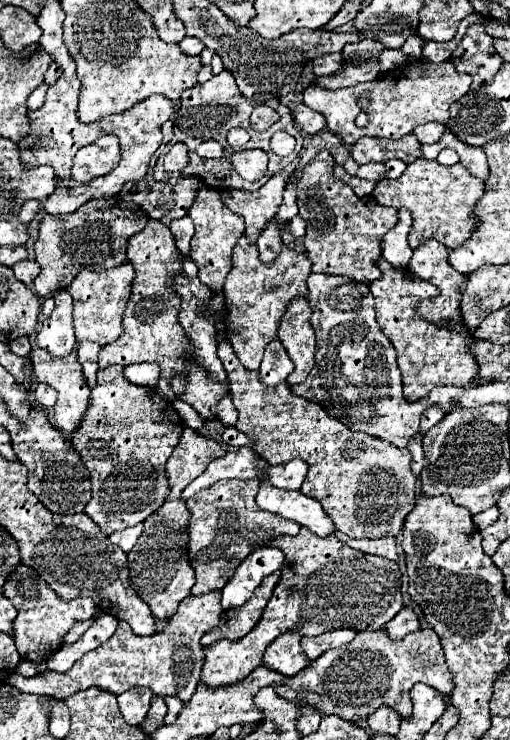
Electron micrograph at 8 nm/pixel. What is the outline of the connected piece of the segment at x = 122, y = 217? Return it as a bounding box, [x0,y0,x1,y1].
[35,198,147,296]

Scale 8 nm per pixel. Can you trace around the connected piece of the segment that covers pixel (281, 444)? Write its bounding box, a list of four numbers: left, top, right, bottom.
[217,340,415,538]

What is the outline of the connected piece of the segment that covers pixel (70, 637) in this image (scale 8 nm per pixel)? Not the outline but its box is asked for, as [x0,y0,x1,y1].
[67,618,95,644]

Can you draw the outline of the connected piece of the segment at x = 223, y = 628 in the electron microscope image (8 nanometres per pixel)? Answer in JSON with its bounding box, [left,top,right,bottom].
[201,572,281,646]

